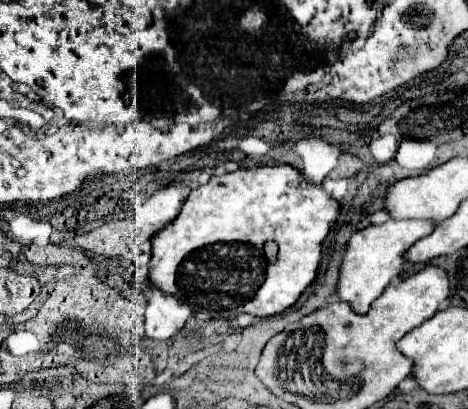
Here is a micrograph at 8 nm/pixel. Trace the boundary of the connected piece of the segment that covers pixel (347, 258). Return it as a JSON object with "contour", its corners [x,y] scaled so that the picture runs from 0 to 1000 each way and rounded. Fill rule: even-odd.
{"contour":[[[829,538],[812,553],[786,553],[748,577],[739,616],[731,621],[726,675],[718,694],[718,724],[744,738],[761,768],[782,768],[791,743],[821,714],[829,689],[855,670],[863,645],[863,616],[902,577],[927,562],[927,543],[910,538]]]}

